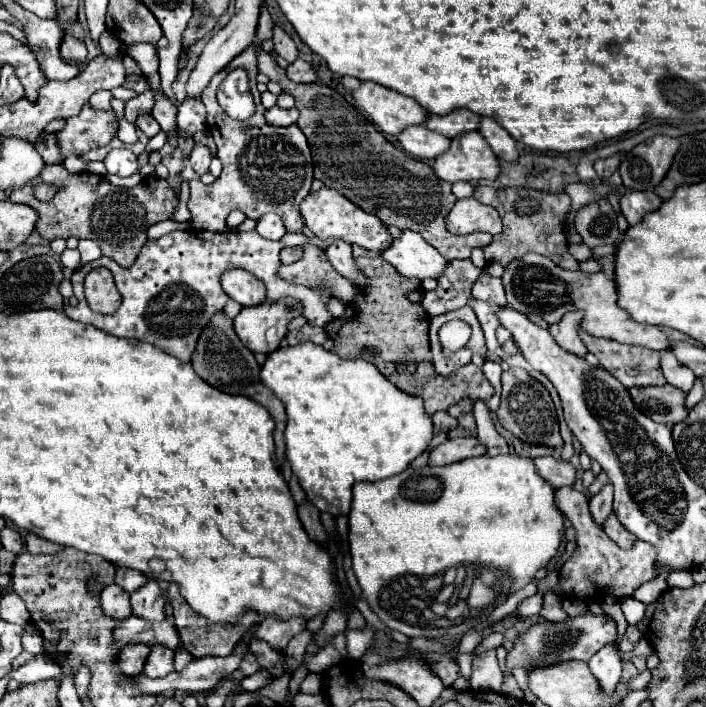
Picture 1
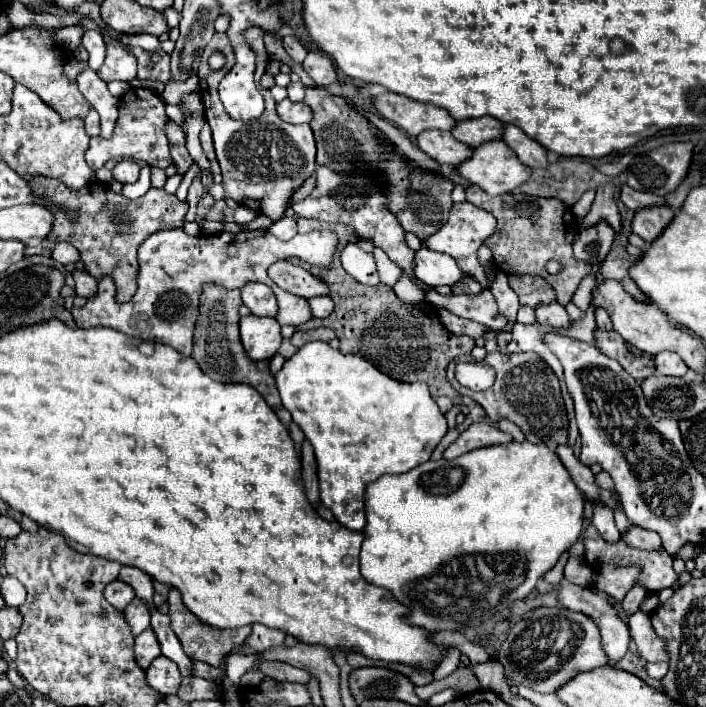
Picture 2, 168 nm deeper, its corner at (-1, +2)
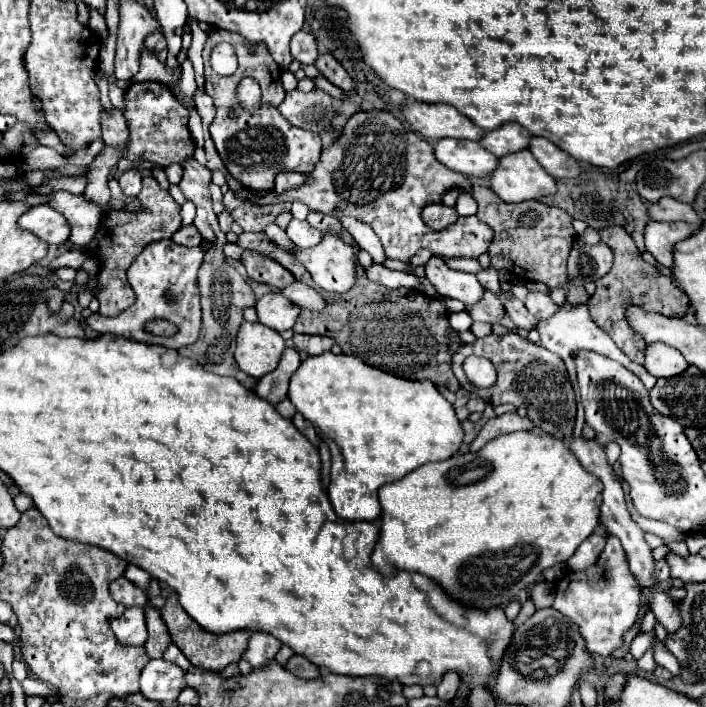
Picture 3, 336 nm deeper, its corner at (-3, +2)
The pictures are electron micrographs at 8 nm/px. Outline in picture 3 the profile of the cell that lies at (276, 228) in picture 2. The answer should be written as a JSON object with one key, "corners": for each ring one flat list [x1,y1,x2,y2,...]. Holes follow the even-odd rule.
{"corners":[[292,220,290,226,286,228,286,234,298,248,312,248,322,238,320,230,312,228,308,222,300,222,300,220]]}

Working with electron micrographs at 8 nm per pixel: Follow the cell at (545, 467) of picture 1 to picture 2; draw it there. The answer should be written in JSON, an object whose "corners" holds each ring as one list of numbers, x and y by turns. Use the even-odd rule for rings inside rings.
{"corners":[[558,446,556,454,560,458,560,462,564,464,564,468,568,470,572,482,578,486,578,490,582,490,588,498,592,498,594,502,598,502,598,486,594,482,594,474,590,472,588,466,584,466,574,454,570,446]]}

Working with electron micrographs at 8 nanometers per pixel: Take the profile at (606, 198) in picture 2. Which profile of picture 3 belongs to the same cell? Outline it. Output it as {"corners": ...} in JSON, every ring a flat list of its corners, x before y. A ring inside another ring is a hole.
{"corners":[[610,226,610,228,600,230,600,236,602,236,602,242,608,244,614,252,614,266,604,278,596,280,596,292,588,300,590,316,632,362,642,364,644,362,644,340,628,326,626,308,640,306,646,312,658,312,668,318,682,318,688,314,690,302,688,302,688,296,668,276,660,274,654,266,644,262,634,240,626,234,624,228]]}

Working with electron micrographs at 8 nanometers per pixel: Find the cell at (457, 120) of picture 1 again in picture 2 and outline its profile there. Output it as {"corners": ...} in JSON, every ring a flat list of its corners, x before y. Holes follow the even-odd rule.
{"corners":[[482,116,482,118,468,118,468,120,458,120,454,130,450,130,450,134,476,148,480,146,482,142,488,142,488,140,494,140,494,138,500,138,502,136,502,122,492,118,492,116]]}

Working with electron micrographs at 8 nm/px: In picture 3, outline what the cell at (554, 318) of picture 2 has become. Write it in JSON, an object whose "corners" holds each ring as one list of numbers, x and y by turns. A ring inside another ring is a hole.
{"corners":[[528,292,526,300,524,300,524,306,528,308,530,314,538,316,538,318,548,318,552,314,556,314,560,308,550,300,548,294,540,294,540,292]]}

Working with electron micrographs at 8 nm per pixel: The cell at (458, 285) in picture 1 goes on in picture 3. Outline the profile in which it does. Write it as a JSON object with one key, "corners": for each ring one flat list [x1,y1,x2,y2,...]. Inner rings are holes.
{"corners":[[484,292,484,298,474,304,474,306,468,306,468,312,472,316,472,320,478,320,478,322,496,322,496,320,502,320,504,318,504,306,502,306,502,300,492,294,492,292]]}

